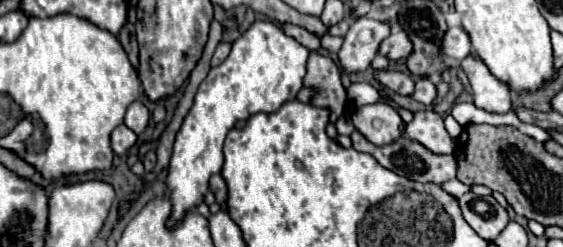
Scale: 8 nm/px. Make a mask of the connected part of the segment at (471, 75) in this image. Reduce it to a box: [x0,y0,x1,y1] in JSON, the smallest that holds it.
[460,54,510,112]

